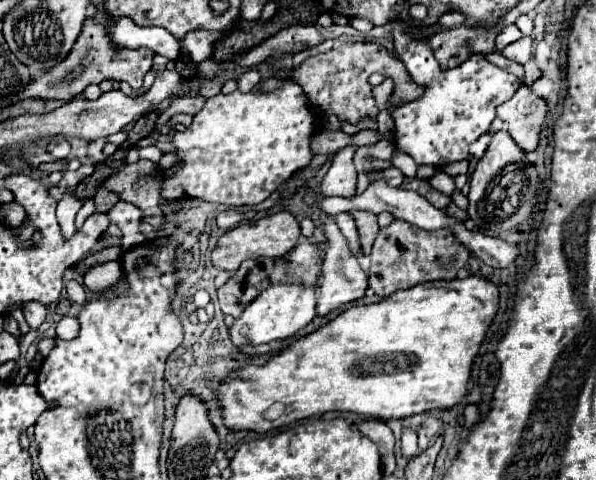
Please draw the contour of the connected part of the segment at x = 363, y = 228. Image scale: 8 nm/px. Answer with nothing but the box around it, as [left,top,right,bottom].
[351,211,379,255]

